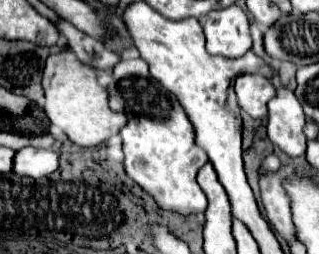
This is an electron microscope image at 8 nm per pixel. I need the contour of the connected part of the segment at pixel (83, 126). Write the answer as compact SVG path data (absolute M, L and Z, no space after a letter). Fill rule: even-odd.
M66 49L58 55L50 55L42 75L44 87L44 113L52 125L60 127L66 137L80 147L98 147L108 137L116 135L126 125L126 115L114 113L108 107L108 93L98 85L92 67L80 63L76 55Z

